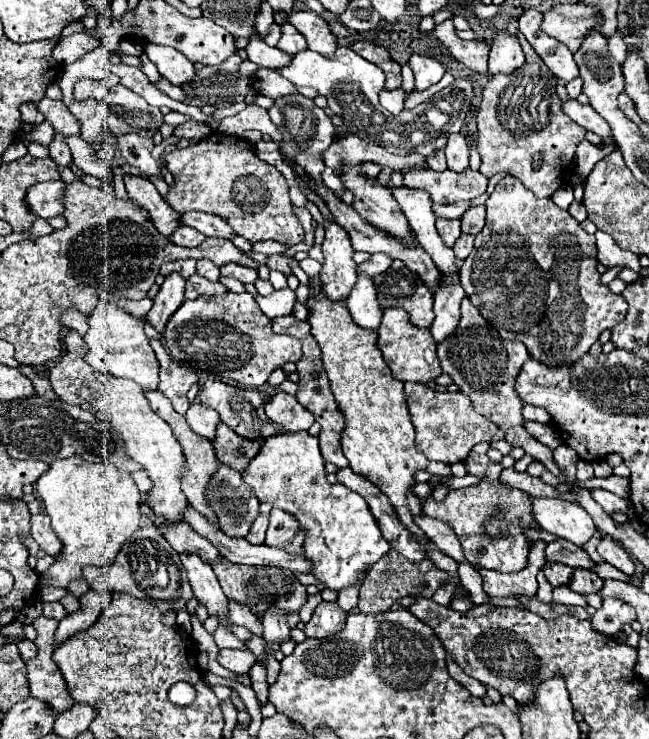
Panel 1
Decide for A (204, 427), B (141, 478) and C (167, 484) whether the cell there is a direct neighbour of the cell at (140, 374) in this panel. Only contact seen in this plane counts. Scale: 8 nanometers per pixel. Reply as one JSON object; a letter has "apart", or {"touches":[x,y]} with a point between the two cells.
{"A":"apart","B":"apart","C":{"touches":[105,373]}}

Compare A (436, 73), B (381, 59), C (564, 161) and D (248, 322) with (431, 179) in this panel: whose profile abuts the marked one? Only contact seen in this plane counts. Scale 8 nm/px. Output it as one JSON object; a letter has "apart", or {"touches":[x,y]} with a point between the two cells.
{"A":"apart","B":"apart","C":{"touches":[483,174]},"D":"apart"}

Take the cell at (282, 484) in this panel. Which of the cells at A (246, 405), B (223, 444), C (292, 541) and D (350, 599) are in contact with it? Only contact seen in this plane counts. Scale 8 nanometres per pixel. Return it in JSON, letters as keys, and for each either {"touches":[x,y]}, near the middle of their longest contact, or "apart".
{"A":{"touches":[270,436]},"B":{"touches":[253,457]},"C":{"touches":[298,521]},"D":{"touches":[357,580]}}

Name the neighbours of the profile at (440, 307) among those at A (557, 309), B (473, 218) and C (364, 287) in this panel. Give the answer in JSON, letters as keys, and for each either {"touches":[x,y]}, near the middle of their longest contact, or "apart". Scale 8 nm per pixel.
{"A":{"touches":[461,284]},"B":"apart","C":"apart"}

